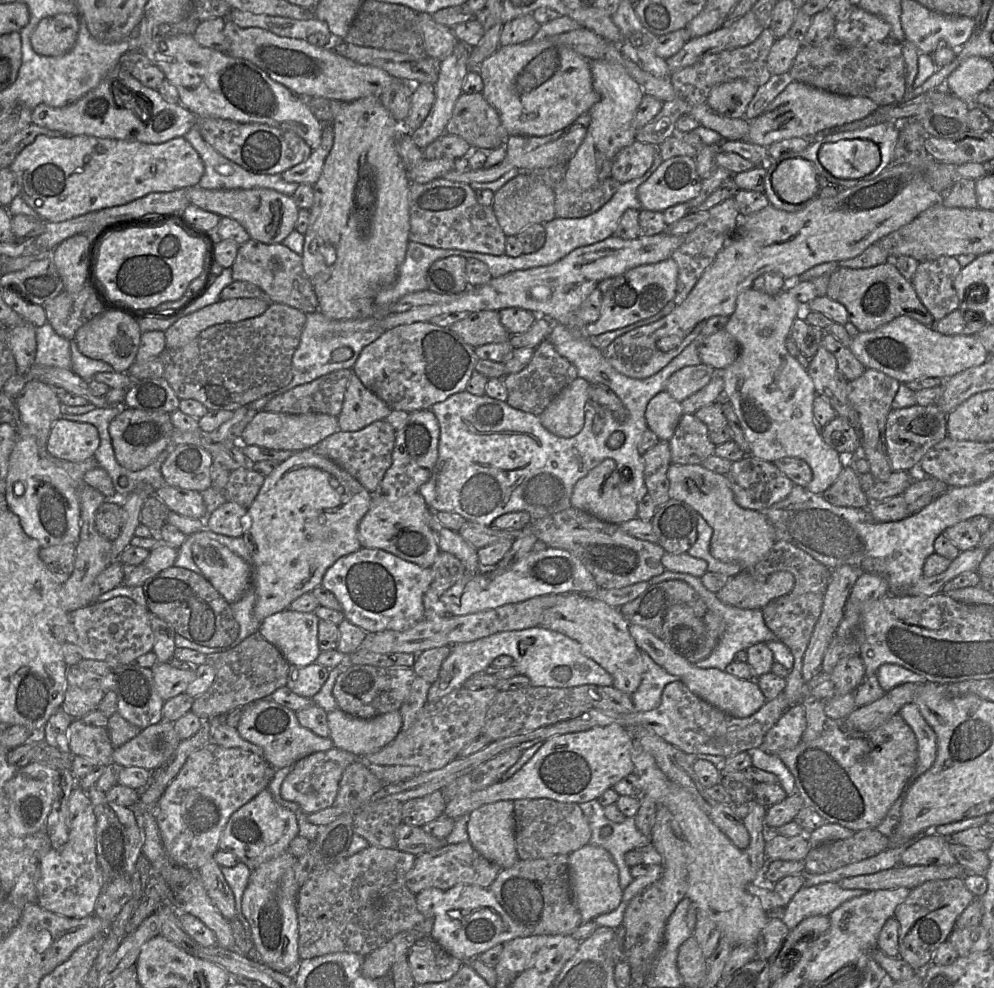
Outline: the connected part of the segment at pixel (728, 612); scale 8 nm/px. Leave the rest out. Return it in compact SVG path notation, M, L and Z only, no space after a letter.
M665 571L663 574L650 579L650 585L656 585L664 581L682 580L689 584L700 598L705 602L707 608L722 616L724 621L724 631L719 638L719 641L711 652L711 654L698 662L695 665L699 668L716 668L719 670L725 670L726 667L733 662L734 656L737 652L747 650L750 646L760 643L769 642L775 640L775 635L770 631L764 621L762 609L740 609L727 604L722 603L716 596L716 593L707 590L701 582L701 577L694 577L690 574Z

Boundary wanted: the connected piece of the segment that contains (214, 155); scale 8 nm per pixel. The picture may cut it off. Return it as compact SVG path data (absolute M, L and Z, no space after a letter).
M198 124L183 137L194 147L204 162L205 172L198 186L209 190L267 188L292 196L299 184L283 180L280 174L255 174L227 159L201 135Z

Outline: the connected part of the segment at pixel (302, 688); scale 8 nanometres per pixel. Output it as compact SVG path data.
M317 662L307 666L290 665L285 686L299 696L312 698L327 680L330 670Z

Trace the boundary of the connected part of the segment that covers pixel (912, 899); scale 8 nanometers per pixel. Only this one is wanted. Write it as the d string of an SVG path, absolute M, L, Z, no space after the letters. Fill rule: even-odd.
M963 877L931 880L911 889L894 913L899 922L899 957L915 971L923 972L931 964L936 948L955 929L958 916L975 899L975 895L965 886Z

